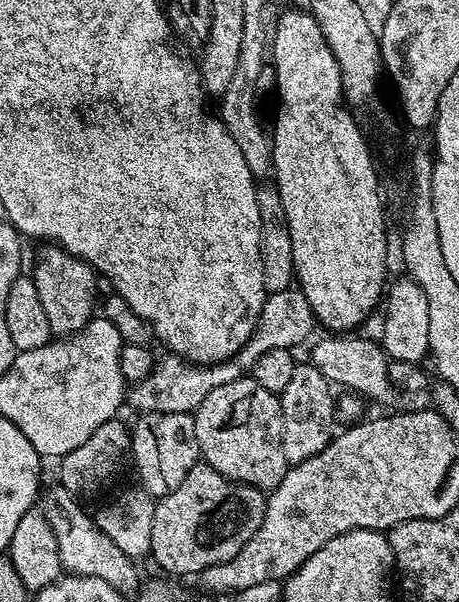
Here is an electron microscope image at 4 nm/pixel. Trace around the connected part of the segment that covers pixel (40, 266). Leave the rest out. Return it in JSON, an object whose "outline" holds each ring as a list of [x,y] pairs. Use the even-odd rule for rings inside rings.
{"outline":[[[51,242],[39,252],[39,257],[35,260],[35,272],[33,271],[33,279],[37,286],[37,295],[41,297],[41,306],[45,306],[45,314],[49,317],[49,326],[52,333],[56,337],[66,338],[71,335],[72,332],[79,332],[87,321],[92,319],[94,310],[97,308],[97,300],[95,304],[95,279],[97,279],[97,273],[94,268],[91,267],[87,261],[82,260],[79,256],[74,256],[60,248],[58,244]]]}

